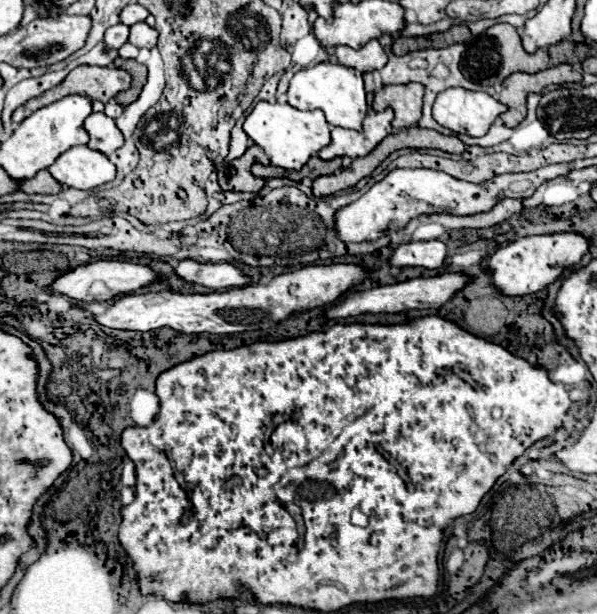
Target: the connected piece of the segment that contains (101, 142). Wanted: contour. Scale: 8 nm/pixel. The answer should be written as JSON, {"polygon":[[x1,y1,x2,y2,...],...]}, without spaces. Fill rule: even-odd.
{"polygon":[[91,113,85,119,85,129,91,135,89,147,97,149,105,155,111,155,115,149,119,149,123,145,121,131,117,129,115,121,111,117,107,117,105,113]]}

